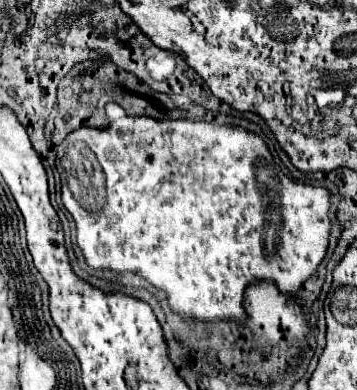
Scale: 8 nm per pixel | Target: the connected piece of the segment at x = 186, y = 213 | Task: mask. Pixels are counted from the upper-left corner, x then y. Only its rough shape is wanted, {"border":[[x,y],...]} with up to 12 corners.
{"border":[[85,127],[105,203],[61,195],[93,269],[245,321],[325,257],[329,191],[239,127]]}

